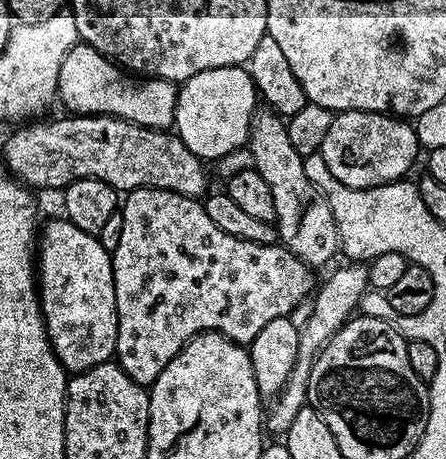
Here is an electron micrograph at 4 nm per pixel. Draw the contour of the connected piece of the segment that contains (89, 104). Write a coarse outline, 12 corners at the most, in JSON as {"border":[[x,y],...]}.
{"border":[[78,43],[59,67],[73,115],[148,129],[177,120],[178,86],[138,79]]}

